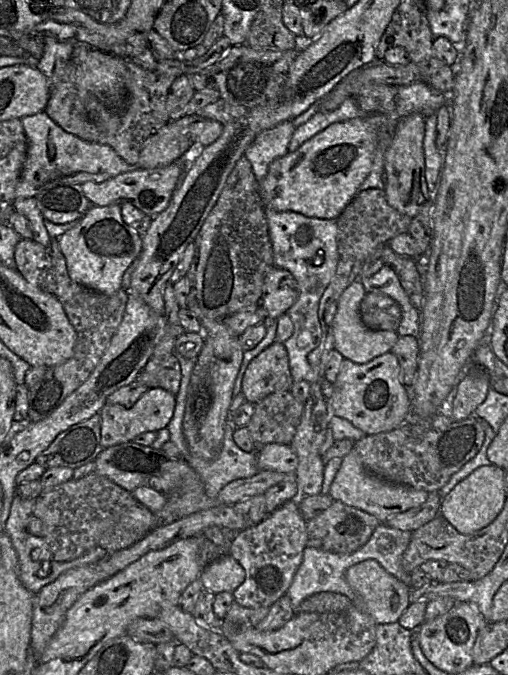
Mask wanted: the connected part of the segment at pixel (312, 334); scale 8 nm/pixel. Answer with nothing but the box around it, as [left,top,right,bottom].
[265,208,340,382]

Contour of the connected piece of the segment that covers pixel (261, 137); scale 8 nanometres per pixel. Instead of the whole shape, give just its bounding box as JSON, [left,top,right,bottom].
[245,121,296,181]

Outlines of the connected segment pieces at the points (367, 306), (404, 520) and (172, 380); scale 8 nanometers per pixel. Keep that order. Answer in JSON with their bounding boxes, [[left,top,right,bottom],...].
[[360,293,401,331],[383,491,442,532],[136,356,181,396]]

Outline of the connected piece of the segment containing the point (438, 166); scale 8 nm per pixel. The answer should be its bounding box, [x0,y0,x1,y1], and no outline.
[423,114,443,200]

